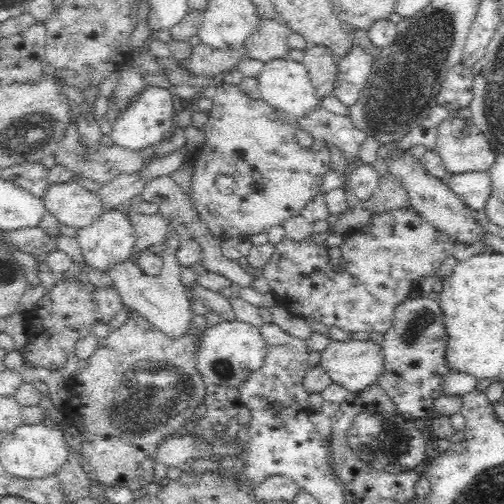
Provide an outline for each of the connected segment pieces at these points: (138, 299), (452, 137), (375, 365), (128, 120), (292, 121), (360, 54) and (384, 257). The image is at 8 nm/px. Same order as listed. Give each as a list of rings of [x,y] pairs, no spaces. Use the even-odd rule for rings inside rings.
[[[171,231],[165,246],[165,256],[163,259],[163,267],[161,273],[156,276],[148,276],[142,274],[140,268],[128,258],[112,264],[106,273],[112,279],[112,286],[117,290],[118,296],[125,306],[131,311],[139,313],[150,324],[156,325],[166,336],[170,338],[180,338],[182,334],[186,334],[186,330],[190,328],[192,322],[193,311],[190,308],[184,288],[180,283],[180,274],[182,271],[181,264],[174,255],[174,250],[178,251],[180,235]]]
[[[448,118],[437,129],[436,151],[449,175],[486,172],[495,163],[495,152],[485,135],[469,119]]]
[[[331,340],[320,352],[319,366],[328,373],[332,383],[349,392],[360,392],[378,382],[384,359],[381,347],[370,340]]]
[[[146,85],[140,94],[128,102],[128,106],[120,111],[112,124],[111,137],[114,144],[127,148],[128,150],[142,150],[152,144],[156,144],[170,135],[176,124],[176,117],[173,116],[172,94],[166,89]]]
[[[219,82],[207,117],[204,126],[200,127],[205,137],[204,144],[187,152],[186,163],[192,164],[191,194],[188,196],[198,216],[217,241],[234,237],[248,240],[253,234],[281,225],[290,216],[300,215],[308,201],[321,190],[322,177],[331,168],[331,152],[320,140],[315,140],[309,149],[300,147],[295,140],[295,134],[300,129],[294,116],[275,109],[261,98],[246,96],[239,85]],[[216,174],[231,176],[237,184],[235,190],[231,193],[218,191],[214,185]]]
[[[354,45],[350,54],[336,61],[336,82],[332,96],[335,96],[344,106],[352,106],[364,88],[375,58]]]
[[[409,205],[373,216],[366,227],[344,235],[340,250],[345,264],[340,274],[328,263],[330,256],[324,241],[315,242],[313,239],[312,233],[302,240],[284,236],[275,244],[270,260],[258,274],[268,282],[274,302],[290,314],[304,320],[320,322],[329,328],[336,326],[351,334],[384,334],[391,327],[396,306],[416,296],[415,290],[421,279],[435,275],[444,259],[452,255],[452,246],[448,244],[447,236],[433,230],[431,224]]]

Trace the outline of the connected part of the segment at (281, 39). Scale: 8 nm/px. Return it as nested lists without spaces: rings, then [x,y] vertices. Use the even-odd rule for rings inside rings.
[[[262,20],[244,44],[248,59],[258,60],[264,64],[285,57],[290,50],[286,38],[291,34],[291,29],[281,20]]]

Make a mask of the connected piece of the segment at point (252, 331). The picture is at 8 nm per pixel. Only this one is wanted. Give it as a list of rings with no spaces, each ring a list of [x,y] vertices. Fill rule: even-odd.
[[[224,319],[206,328],[199,340],[195,363],[206,385],[240,386],[252,370],[258,370],[262,366],[266,354],[266,343],[260,335],[260,329],[238,319]]]

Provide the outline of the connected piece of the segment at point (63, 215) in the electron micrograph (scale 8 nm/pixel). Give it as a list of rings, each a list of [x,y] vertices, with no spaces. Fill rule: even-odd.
[[[70,180],[50,183],[44,190],[42,200],[46,212],[55,216],[59,225],[77,229],[92,224],[92,220],[105,211],[96,192],[88,191]]]

